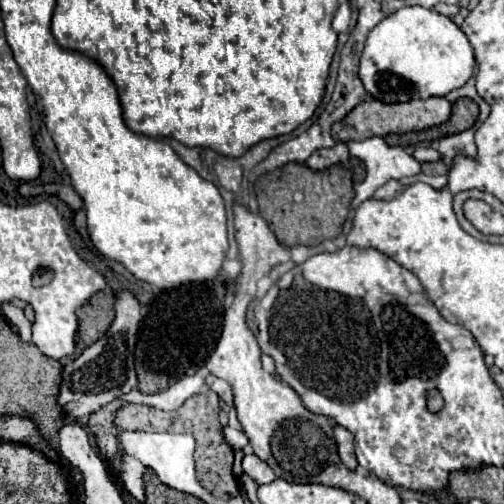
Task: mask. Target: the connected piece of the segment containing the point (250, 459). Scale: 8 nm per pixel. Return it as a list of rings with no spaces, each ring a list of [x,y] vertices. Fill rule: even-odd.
[[[249,454],[243,458],[243,472],[247,476],[251,476],[257,484],[267,484],[267,482],[275,480],[275,472],[271,472],[269,464],[259,460],[255,454]]]

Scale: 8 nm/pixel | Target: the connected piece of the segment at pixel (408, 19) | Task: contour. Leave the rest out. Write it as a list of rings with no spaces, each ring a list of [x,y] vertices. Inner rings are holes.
[[[407,6],[381,20],[367,36],[359,64],[365,90],[383,102],[407,102],[413,98],[445,96],[461,88],[473,74],[475,54],[459,26],[449,16],[423,6]],[[387,72],[405,82],[387,82]]]

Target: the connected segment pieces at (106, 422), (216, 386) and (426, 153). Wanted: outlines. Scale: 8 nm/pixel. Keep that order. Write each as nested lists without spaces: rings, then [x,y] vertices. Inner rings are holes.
[[[113,400],[109,402],[107,406],[103,406],[101,410],[97,410],[91,418],[89,418],[89,424],[87,428],[93,432],[95,440],[97,440],[97,448],[99,448],[99,454],[103,458],[107,458],[109,462],[115,460],[117,456],[117,428],[113,424],[115,420],[115,414],[117,410],[123,406],[121,400]]]
[[[209,374],[205,382],[209,384],[209,388],[211,388],[213,392],[217,392],[217,394],[219,394],[219,398],[221,398],[221,400],[225,400],[229,406],[233,406],[233,390],[231,390],[229,382],[225,382],[225,380],[221,380],[221,378],[213,376],[213,374]]]
[[[417,146],[415,152],[413,152],[413,156],[415,156],[415,160],[419,160],[419,162],[431,162],[431,160],[439,160],[439,158],[441,158],[437,150],[433,150],[433,148],[423,148],[423,146]]]

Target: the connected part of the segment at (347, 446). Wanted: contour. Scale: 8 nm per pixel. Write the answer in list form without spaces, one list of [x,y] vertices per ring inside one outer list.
[[[335,426],[333,436],[335,436],[335,442],[337,442],[337,452],[339,452],[341,462],[349,470],[355,470],[357,460],[355,460],[355,452],[353,452],[353,436],[351,436],[351,432],[347,432],[347,428],[343,428],[343,426]]]

